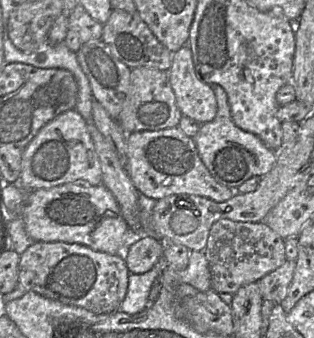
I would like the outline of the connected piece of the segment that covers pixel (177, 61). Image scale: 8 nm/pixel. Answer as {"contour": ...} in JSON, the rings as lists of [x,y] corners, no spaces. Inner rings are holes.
{"contour":[[[187,45],[173,53],[168,77],[176,105],[183,116],[200,125],[215,118],[217,114],[215,93],[196,73],[191,49]]]}

